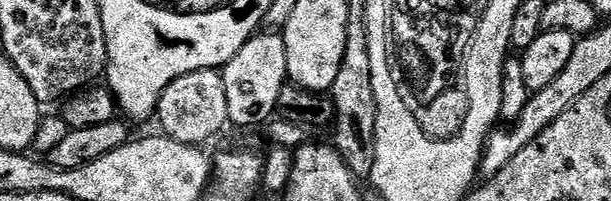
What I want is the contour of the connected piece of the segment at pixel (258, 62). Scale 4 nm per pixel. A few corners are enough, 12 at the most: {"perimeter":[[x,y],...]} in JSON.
{"perimeter":[[256,33],[221,68],[230,126],[276,118],[282,34]]}

